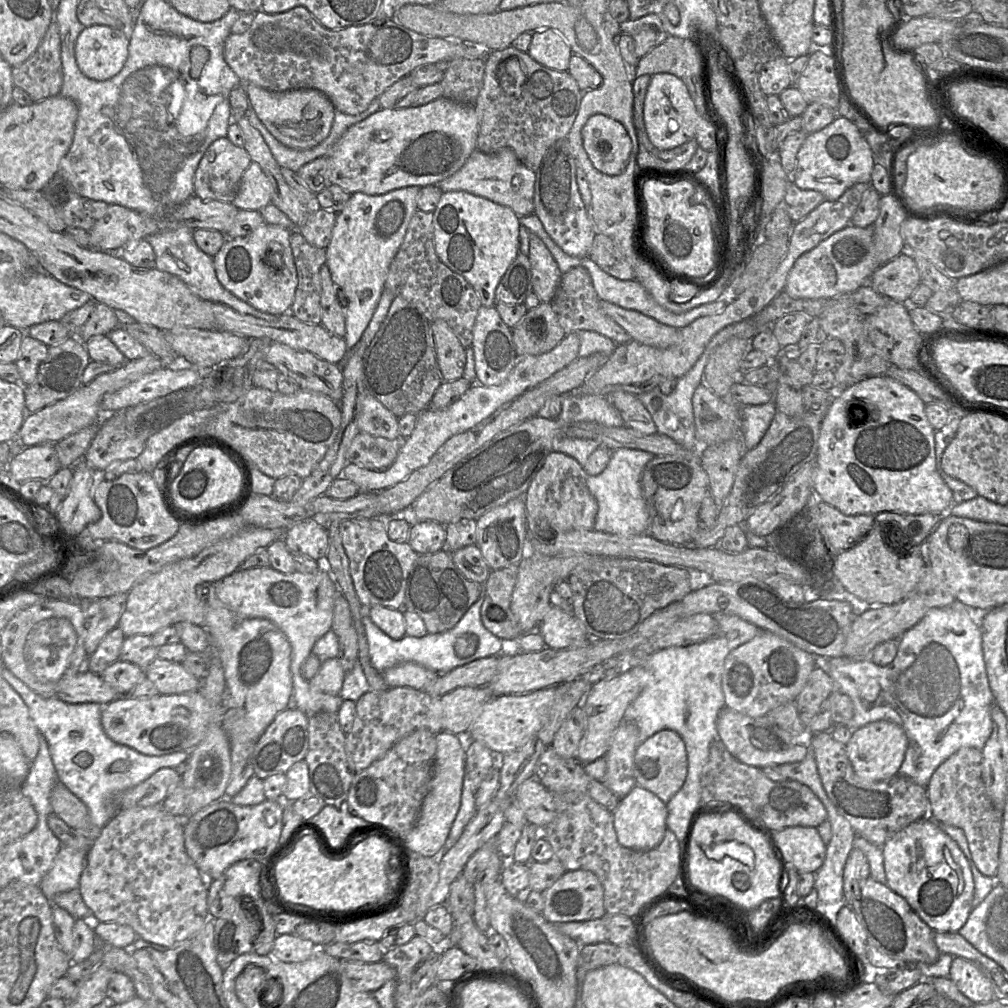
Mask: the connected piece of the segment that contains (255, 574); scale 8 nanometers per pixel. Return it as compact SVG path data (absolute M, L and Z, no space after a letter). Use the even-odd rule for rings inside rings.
M323 565L323 567L313 574L300 573L298 571L291 574L284 574L271 567L237 570L233 574L224 577L214 584L217 597L237 617L245 619L262 618L269 620L286 635L292 648L291 673L297 708L303 711L307 716L313 716L320 712L338 713L343 702L341 696L313 691L309 681L307 681L301 673L302 664L312 653L312 648L316 641L332 629L337 586L333 580L333 576L325 566Z

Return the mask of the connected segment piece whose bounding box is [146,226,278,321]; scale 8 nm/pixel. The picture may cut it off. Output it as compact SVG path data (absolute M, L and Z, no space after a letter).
M169 227L164 231L147 237L146 240L151 244L156 255L155 268L177 276L201 299L227 305L238 313L266 321L273 321L278 318L277 315L257 310L221 285L216 276L213 257L205 254L197 246L194 239L194 230L190 227Z

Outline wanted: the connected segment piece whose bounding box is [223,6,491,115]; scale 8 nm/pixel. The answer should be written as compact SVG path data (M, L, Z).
M303 6L288 11L268 14L254 13L250 28L242 33L231 33L224 43L225 62L243 84L253 84L272 92L295 89L315 89L324 93L335 109L348 115L359 115L379 98L386 89L402 77L424 64L448 63L459 58L485 58L491 51L458 38L428 37L410 30L392 19L376 18L360 26L328 29L320 24Z

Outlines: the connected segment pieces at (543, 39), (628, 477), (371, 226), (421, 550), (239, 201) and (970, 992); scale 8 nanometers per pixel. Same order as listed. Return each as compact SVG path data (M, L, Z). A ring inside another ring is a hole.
M551 28L537 29L530 31L532 40L528 54L538 63L558 71L568 71L572 50L566 39L557 31Z
M617 449L611 451L609 463L600 474L587 477L586 485L598 505L593 530L622 535L647 533L649 515L642 493L641 476L654 457L652 453L639 449Z
M405 187L382 195L357 192L337 214L331 242L326 249L326 265L333 282L347 298L344 307L347 348L353 349L371 321L381 295L389 268L397 255L412 216L418 210L416 198L420 187Z
M413 521L408 544L419 555L432 554L446 549L445 526L435 521Z
M252 162L243 174L234 204L239 210L260 211L271 203L272 184L261 167Z
M954 957L949 978L959 991L973 1003L988 1003L995 999L992 983L973 963Z

